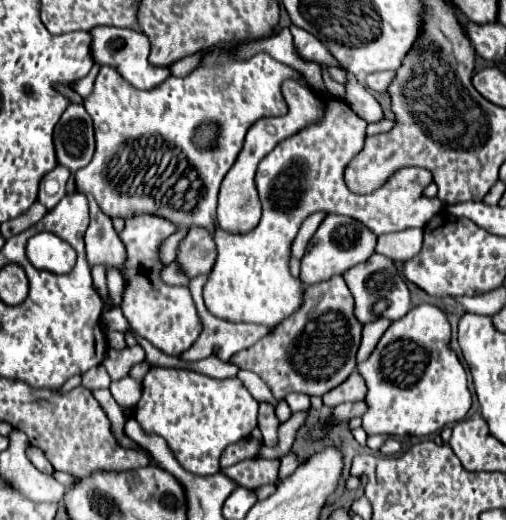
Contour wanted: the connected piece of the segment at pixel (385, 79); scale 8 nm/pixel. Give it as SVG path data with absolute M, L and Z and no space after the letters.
M376 72L376 74L370 74L366 78L366 86L370 90L376 90L376 92L382 92L382 90L388 90L388 86L392 84L396 72Z

